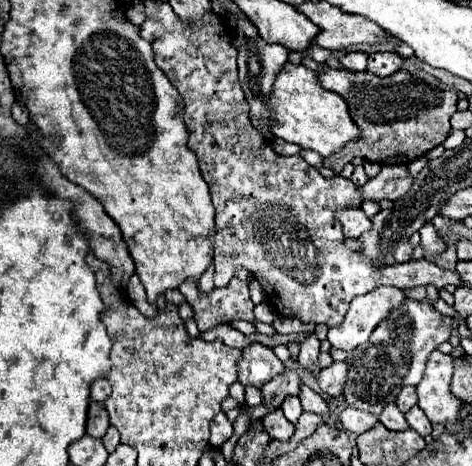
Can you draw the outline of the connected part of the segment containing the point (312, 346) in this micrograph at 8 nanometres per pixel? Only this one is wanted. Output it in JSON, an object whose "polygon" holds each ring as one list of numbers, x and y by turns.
{"polygon":[[310,334,310,336,306,336,306,338,300,342,298,364,300,364,302,368,306,368,308,372,312,372,314,376,318,376,318,372,320,372,320,366,316,366,318,354,320,354,320,340,316,338,316,334]]}

